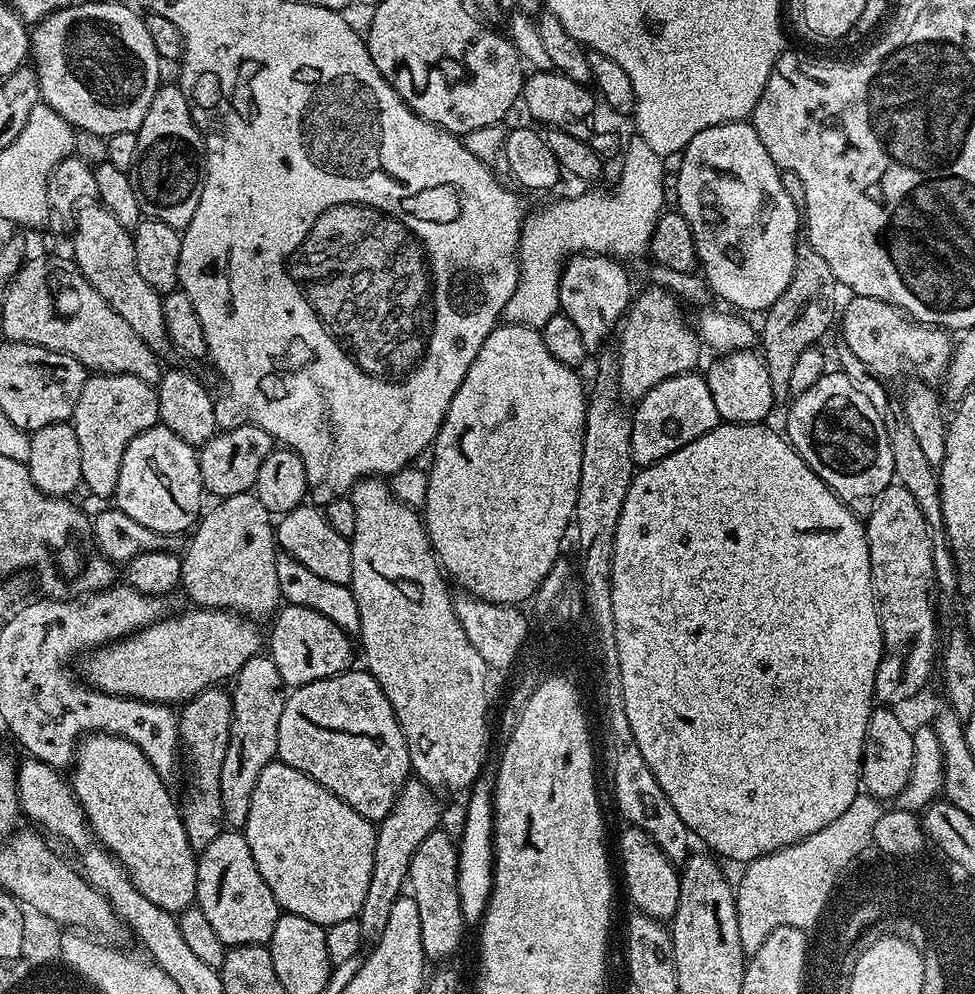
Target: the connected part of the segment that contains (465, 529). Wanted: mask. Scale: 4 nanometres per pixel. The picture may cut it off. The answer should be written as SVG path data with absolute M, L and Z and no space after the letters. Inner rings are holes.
M507 322L497 323L495 330L486 338L486 342L482 342L482 350L478 350L478 354L474 358L474 362L470 366L470 370L466 370L466 378L462 378L462 386L458 386L458 394L454 394L454 398L450 398L450 406L446 410L446 418L442 422L442 426L436 435L436 443L430 449L430 457L432 456L432 468L427 469L428 489L426 490L426 502L422 509L422 519L425 528L428 530L428 540L432 544L432 550L436 553L441 569L453 581L454 579L460 583L459 587L463 591L476 596L479 600L485 600L491 604L506 604L509 606L523 605L523 600L531 601L535 597L536 591L540 583L546 578L546 574L554 566L556 560L561 559L560 543L564 540L564 531L569 531L570 525L573 523L576 514L576 499L578 498L578 486L580 485L580 475L582 474L582 446L584 445L584 419L588 413L588 405L586 403L586 388L584 392L584 384L580 381L581 373L577 369L566 366L562 362L558 362L558 358L554 358L554 354L550 354L550 350L546 350L546 342L542 335L541 329L531 328L525 324L510 324Z

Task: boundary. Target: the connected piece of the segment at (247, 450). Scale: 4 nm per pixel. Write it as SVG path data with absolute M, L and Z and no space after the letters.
M245 423L237 428L226 428L217 431L216 435L199 449L200 477L204 483L205 493L216 495L216 498L233 496L239 492L250 492L255 489L258 470L262 462L271 454L274 447L272 435L258 426Z

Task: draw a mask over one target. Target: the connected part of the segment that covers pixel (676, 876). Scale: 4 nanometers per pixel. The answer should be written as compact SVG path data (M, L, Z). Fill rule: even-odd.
M625 827L620 836L620 868L624 871L624 884L628 887L628 896L637 913L649 916L661 922L671 921L678 910L680 897L680 874L677 865L672 864L662 854L662 850L640 828Z

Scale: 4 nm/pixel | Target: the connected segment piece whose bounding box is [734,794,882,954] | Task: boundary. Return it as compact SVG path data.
M861 794L850 802L850 810L842 814L842 818L834 818L830 826L826 826L821 832L815 832L791 844L785 848L779 848L777 852L771 852L765 856L759 856L757 860L747 861L744 873L740 876L740 884L735 885L736 893L736 917L738 918L738 938L742 942L745 953L756 952L766 938L779 928L802 928L811 930L819 925L821 920L817 915L820 912L820 904L824 904L824 892L828 892L828 880L832 880L832 868L840 864L840 856L852 856L853 853L860 856L856 848L867 849L873 843L872 828L874 828L882 813L881 801L876 797Z

